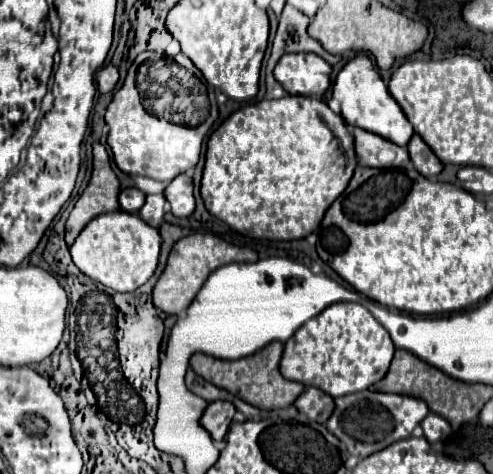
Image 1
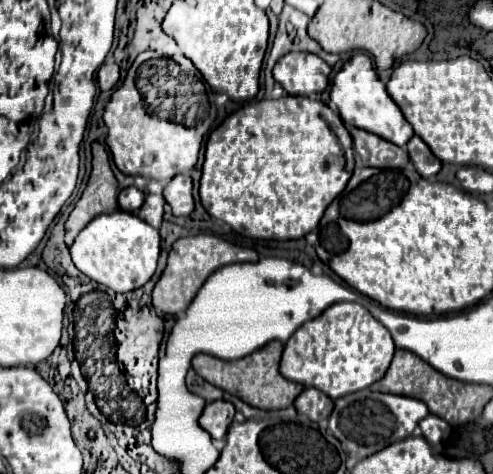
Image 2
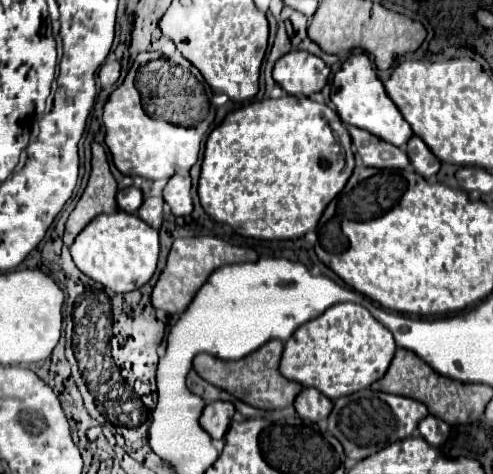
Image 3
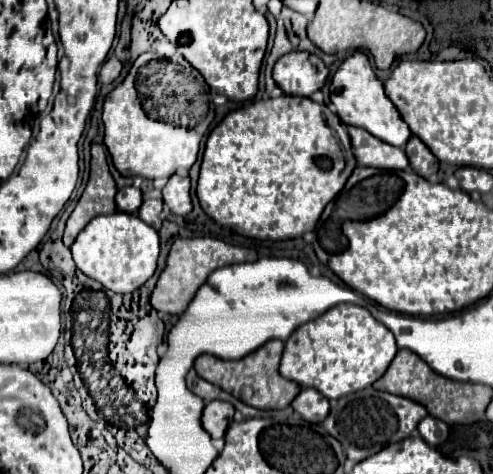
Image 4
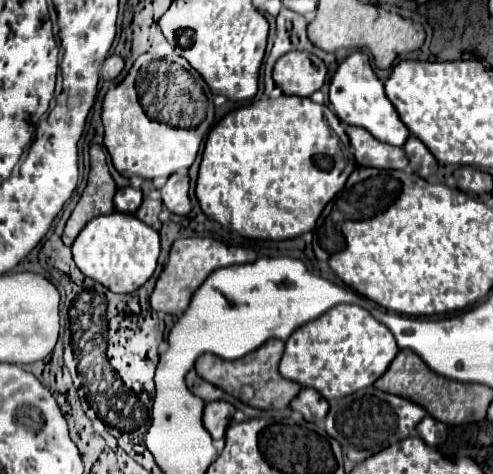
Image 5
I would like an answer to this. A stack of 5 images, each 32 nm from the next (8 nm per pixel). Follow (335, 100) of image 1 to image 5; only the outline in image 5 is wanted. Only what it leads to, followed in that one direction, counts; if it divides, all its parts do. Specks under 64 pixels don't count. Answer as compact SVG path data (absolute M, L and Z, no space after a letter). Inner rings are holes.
M364 52L350 54L330 79L329 107L344 124L362 126L378 140L384 140L392 146L402 146L410 136L406 124L398 118L394 106L384 94L384 86L378 76L372 72L370 58Z

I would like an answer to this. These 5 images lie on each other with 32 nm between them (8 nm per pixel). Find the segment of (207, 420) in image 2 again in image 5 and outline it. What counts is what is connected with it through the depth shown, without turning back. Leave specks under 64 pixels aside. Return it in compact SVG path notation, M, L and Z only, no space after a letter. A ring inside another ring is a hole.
M218 400L218 402L208 402L204 408L204 426L212 434L214 440L224 438L226 428L234 416L234 406L230 402Z

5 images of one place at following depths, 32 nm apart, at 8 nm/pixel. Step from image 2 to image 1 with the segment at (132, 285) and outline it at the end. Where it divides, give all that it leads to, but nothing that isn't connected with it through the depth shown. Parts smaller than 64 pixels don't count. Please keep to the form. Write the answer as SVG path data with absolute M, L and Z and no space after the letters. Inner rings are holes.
M116 210L110 214L100 214L96 220L90 220L84 232L70 246L74 264L92 280L116 290L116 292L134 292L150 280L156 270L162 238L156 228L148 226L138 214Z

